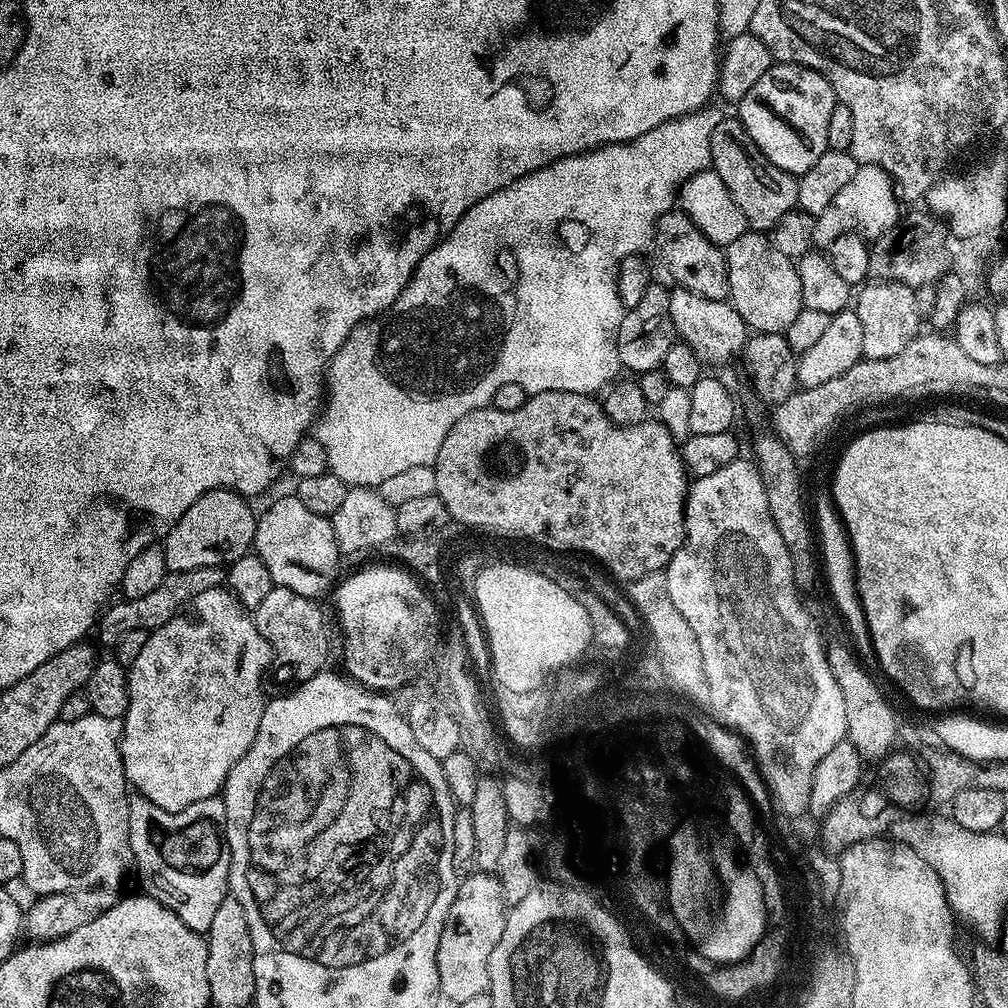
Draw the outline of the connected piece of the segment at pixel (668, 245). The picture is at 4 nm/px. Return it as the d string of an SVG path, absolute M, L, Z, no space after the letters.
M683 210L664 212L656 224L655 243L660 243L660 252L664 255L664 264L675 283L686 290L694 290L694 294L702 294L702 298L711 300L728 300L728 257L725 249L715 244L698 228Z

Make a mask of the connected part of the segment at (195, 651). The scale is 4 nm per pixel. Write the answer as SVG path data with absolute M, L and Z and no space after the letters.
M221 586L214 590L206 590L206 594L192 601L190 612L193 612L192 617L188 617L188 614L181 614L155 629L154 635L150 634L146 638L146 646L142 646L142 654L138 654L138 658L134 658L134 662L128 668L128 709L122 717L120 733L120 753L124 763L125 780L139 795L167 812L181 812L186 810L186 806L194 806L194 802L202 802L211 796L221 795L230 770L244 757L246 750L250 750L258 734L258 726L262 722L266 703L264 688L260 683L263 682L264 676L266 680L266 673L272 663L271 646L257 630L255 619L250 615L249 609L242 607L227 587Z

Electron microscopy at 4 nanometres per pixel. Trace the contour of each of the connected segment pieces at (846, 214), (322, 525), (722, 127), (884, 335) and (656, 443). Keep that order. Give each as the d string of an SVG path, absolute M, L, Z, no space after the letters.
M865 164L857 167L854 178L838 190L838 198L821 216L816 217L816 229L814 230L814 241L831 242L838 238L838 234L856 232L865 238L879 238L891 232L902 219L901 201L898 199L896 189L892 180L881 168L876 168L873 164Z
M295 494L278 497L264 513L259 513L254 552L262 562L266 562L266 570L270 570L275 587L320 598L328 587L331 589L337 583L336 567L342 553L332 521L329 517L314 514L314 510L310 510L310 506L303 504Z
M726 118L714 126L714 134L710 134L710 158L711 170L725 182L734 201L745 214L749 229L767 233L780 221L782 214L797 207L797 177L782 171L764 157L739 118Z
M893 280L865 283L855 293L854 311L858 314L858 322L862 322L862 350L867 359L891 358L910 346L912 339L921 331L920 304L916 296L910 286Z
M537 392L529 395L522 406L518 406L518 410L498 410L494 407L475 408L470 414L466 414L457 422L450 430L450 434L446 434L446 442L442 442L442 450L438 450L438 458L435 465L437 474L437 488L435 495L440 497L440 501L444 504L445 513L453 521L463 524L465 529L482 530L485 528L488 532L497 532L500 536L540 536L545 532L552 540L557 540L561 544L560 548L564 550L575 550L577 553L590 553L594 554L594 558L598 561L607 571L612 571L614 575L620 580L631 582L638 580L644 575L651 572L659 572L668 567L670 558L680 548L680 544L684 541L684 501L688 499L688 490L690 487L690 477L685 469L684 460L680 457L680 450L678 447L677 437L669 432L666 425L660 423L656 418L645 418L639 424L615 424L608 415L604 413L603 403L595 395L587 396L586 394L574 394L573 392Z

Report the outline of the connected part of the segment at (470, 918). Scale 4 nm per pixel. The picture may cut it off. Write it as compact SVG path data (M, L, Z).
M473 871L457 883L456 897L438 942L438 978L443 999L467 1005L476 996L484 996L488 987L488 959L490 950L502 938L506 905L503 886L498 875Z

